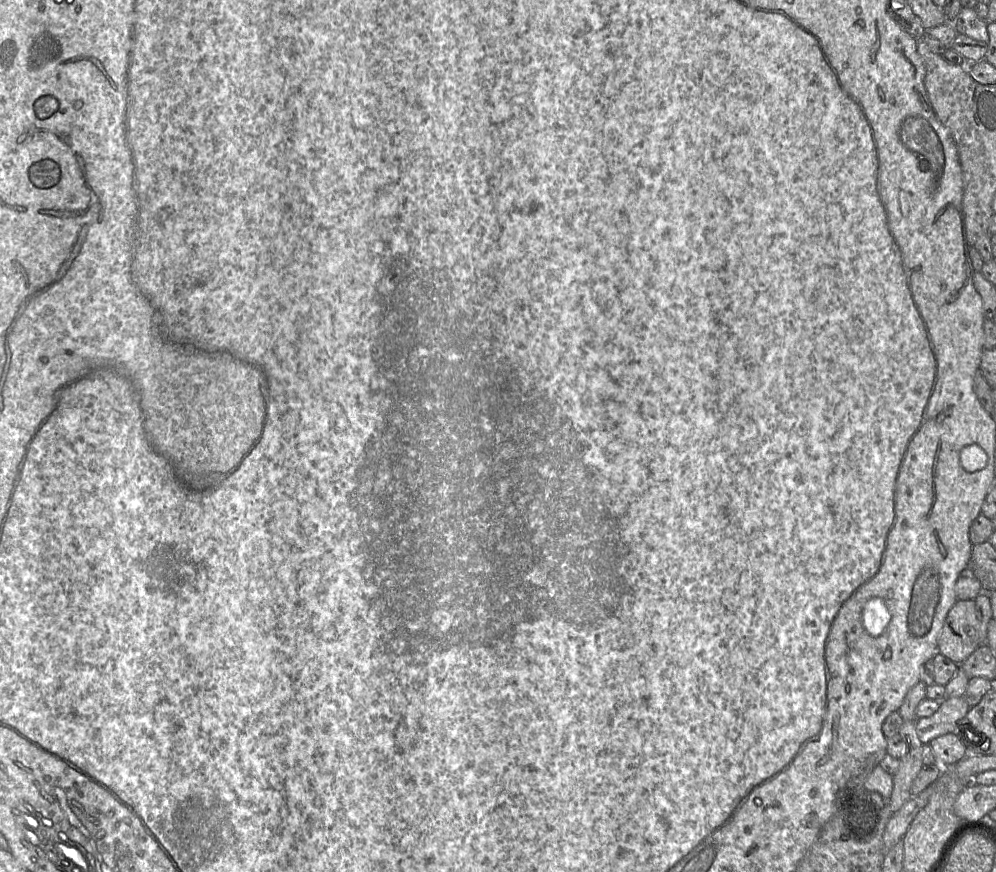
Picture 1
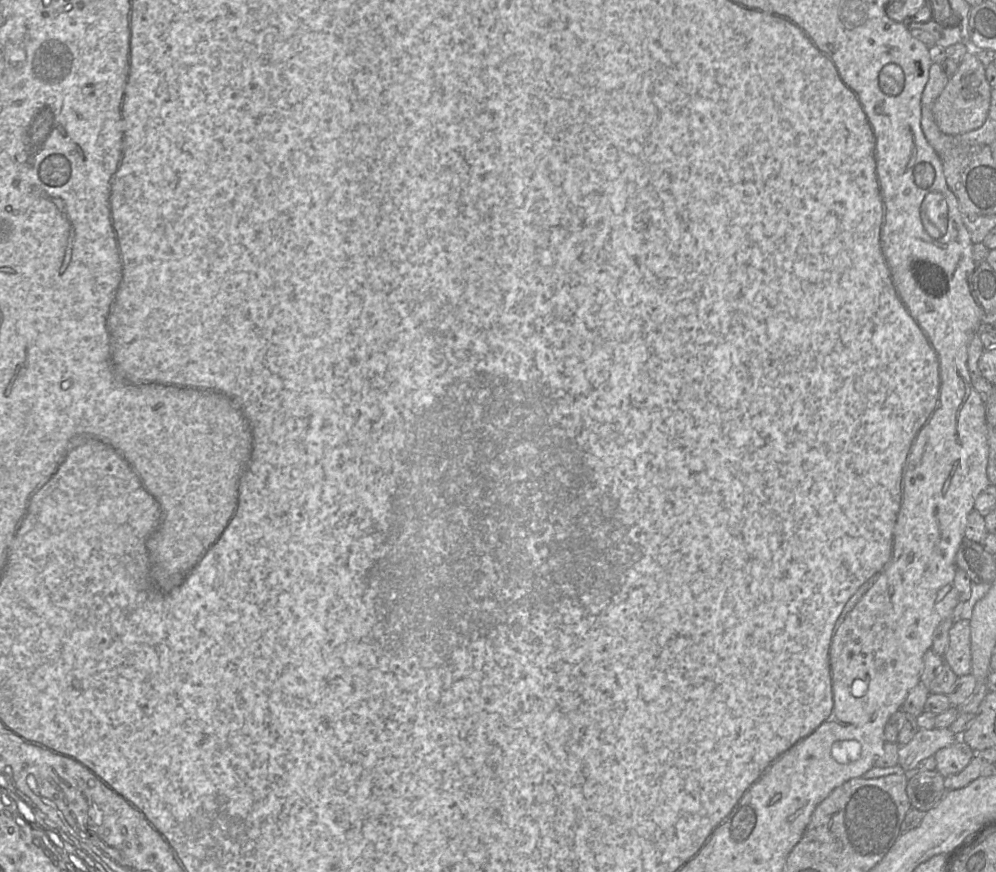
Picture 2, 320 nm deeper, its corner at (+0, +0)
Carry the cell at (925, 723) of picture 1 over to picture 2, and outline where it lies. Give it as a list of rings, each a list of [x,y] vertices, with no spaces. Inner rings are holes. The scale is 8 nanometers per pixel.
[[[919,728],[912,740],[906,745],[900,745],[898,764],[905,773],[917,770],[919,762],[959,739],[950,728]]]

